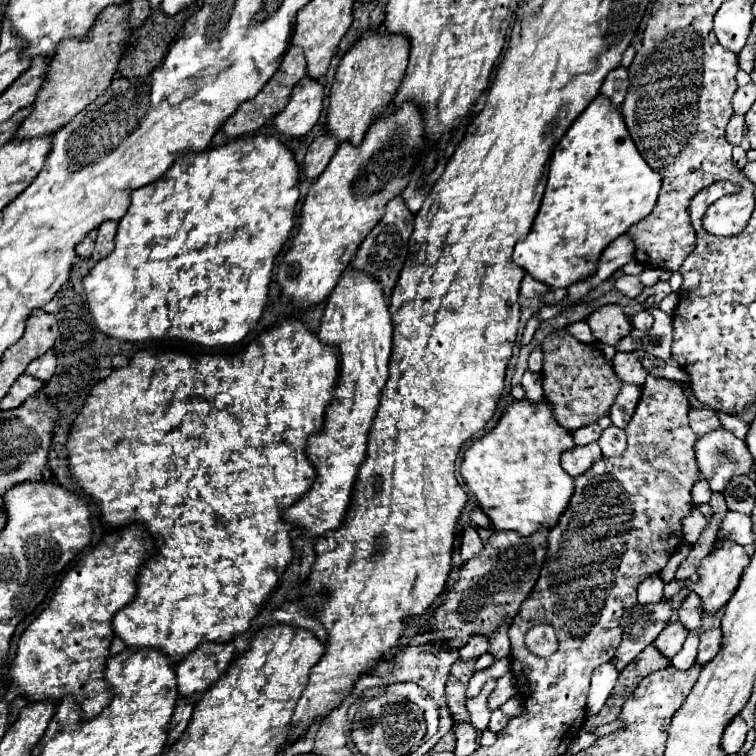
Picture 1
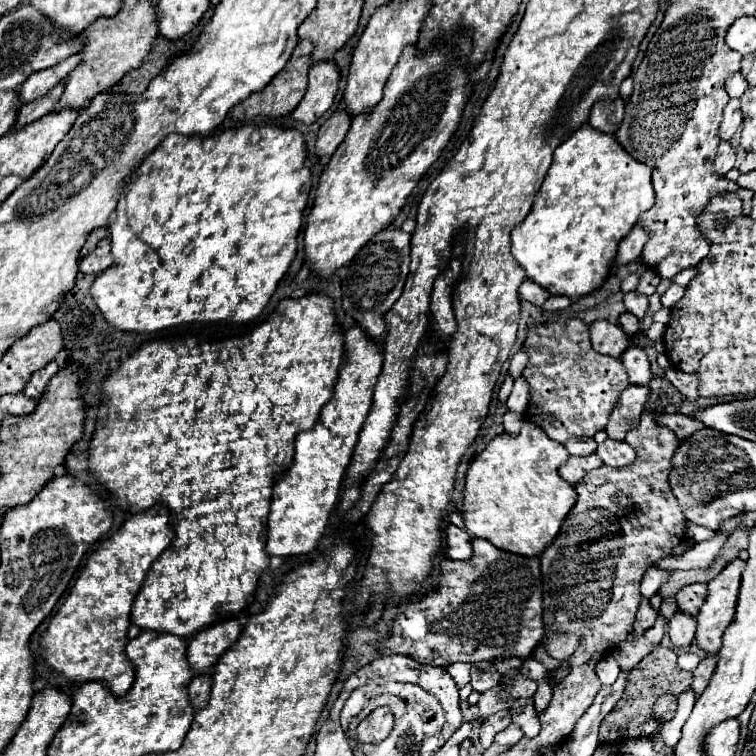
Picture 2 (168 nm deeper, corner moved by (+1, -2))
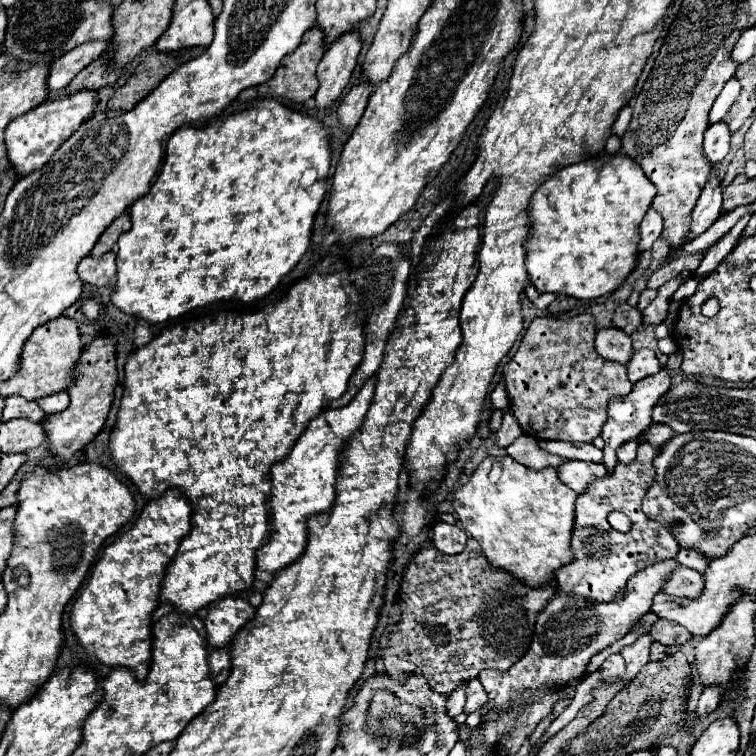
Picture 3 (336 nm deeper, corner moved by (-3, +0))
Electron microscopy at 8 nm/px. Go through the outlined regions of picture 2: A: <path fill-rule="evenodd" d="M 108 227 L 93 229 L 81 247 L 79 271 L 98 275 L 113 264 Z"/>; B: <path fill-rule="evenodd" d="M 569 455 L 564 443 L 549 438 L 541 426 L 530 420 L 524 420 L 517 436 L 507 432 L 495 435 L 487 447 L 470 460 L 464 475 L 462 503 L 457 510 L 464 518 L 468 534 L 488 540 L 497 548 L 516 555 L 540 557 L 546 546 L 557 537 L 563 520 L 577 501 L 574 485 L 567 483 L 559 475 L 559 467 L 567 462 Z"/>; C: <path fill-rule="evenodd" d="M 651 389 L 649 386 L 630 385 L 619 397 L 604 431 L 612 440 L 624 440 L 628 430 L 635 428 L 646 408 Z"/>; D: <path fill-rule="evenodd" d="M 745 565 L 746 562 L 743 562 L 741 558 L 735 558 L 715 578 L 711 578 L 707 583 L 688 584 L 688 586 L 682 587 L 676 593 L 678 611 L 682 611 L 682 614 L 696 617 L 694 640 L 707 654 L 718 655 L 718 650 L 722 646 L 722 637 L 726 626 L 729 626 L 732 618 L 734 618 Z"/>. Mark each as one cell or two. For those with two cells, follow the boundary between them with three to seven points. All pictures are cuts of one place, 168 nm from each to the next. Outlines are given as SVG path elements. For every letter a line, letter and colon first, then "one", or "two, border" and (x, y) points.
A: two, border (108, 236), (104, 237), (89, 253), (82, 257)
B: one
C: one
D: two, border (706, 583), (706, 597), (696, 616)

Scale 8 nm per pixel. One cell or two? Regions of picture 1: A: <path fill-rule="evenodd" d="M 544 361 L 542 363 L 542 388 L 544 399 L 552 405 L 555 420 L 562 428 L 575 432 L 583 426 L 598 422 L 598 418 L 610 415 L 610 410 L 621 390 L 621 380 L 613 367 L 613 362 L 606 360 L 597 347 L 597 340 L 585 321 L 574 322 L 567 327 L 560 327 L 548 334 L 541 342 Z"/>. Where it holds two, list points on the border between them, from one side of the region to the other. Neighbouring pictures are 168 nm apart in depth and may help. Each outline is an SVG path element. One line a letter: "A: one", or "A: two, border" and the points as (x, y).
A: two, border (567, 327), (566, 330), (580, 341), (584, 343), (594, 342), (596, 344)

